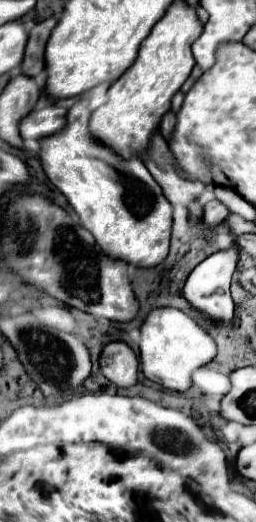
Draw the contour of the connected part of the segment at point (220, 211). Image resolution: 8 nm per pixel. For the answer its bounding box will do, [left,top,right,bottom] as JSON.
[203,200,229,228]

